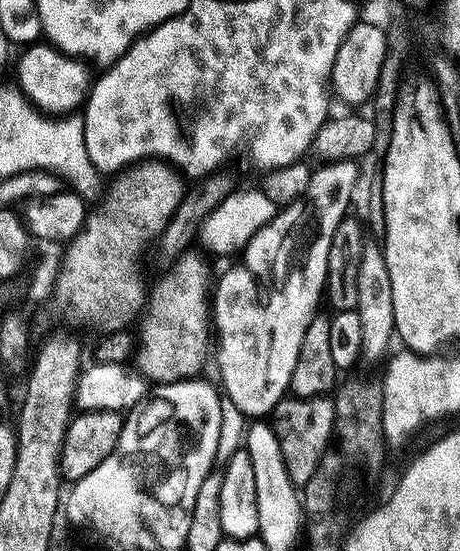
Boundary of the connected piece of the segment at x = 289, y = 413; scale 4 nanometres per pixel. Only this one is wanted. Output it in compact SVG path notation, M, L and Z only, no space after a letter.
M324 395L307 399L285 397L273 409L272 426L280 443L288 477L296 488L301 489L312 478L312 473L316 473L316 465L320 465L322 454L331 446L334 434L333 398Z

